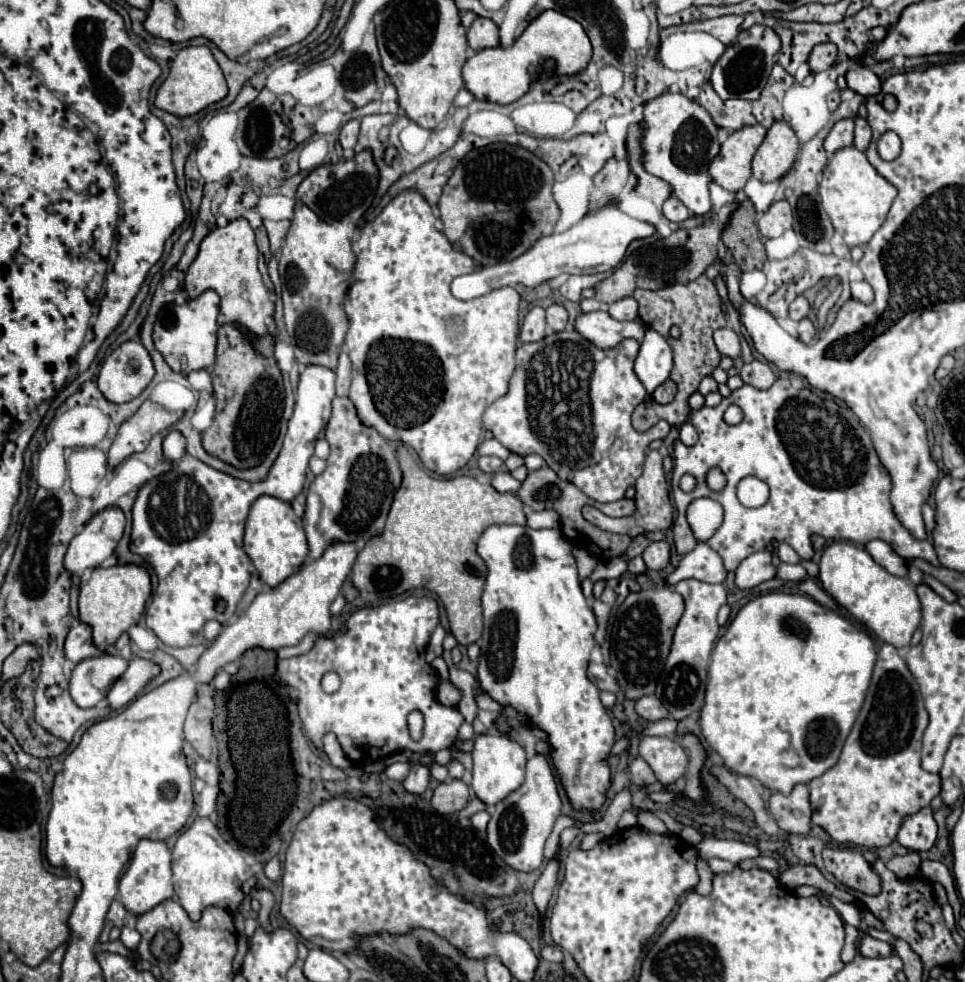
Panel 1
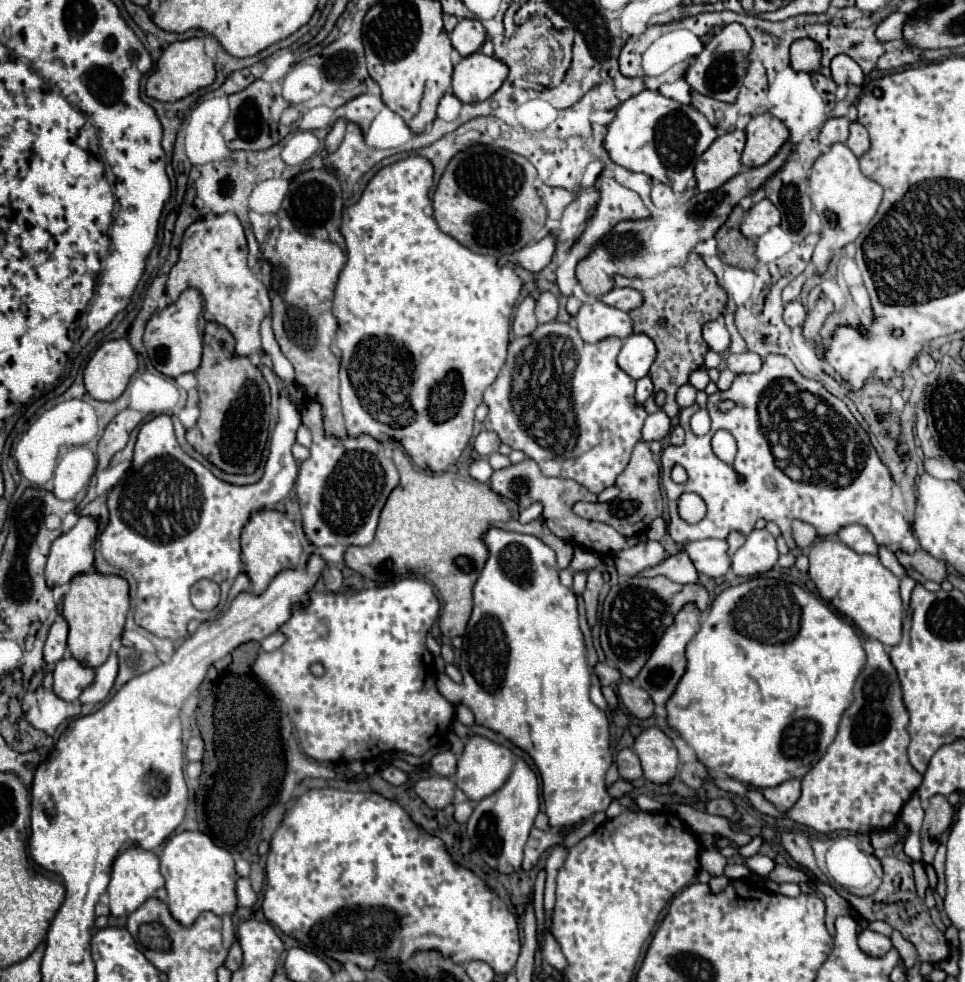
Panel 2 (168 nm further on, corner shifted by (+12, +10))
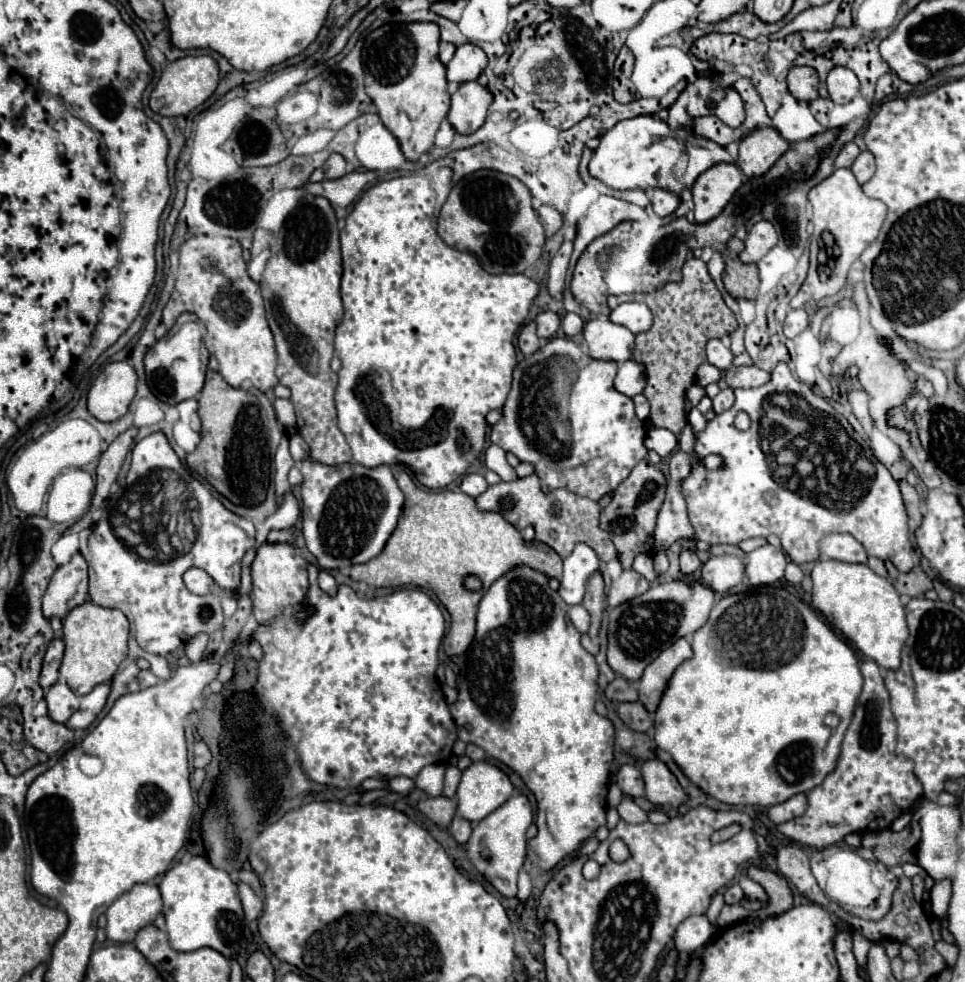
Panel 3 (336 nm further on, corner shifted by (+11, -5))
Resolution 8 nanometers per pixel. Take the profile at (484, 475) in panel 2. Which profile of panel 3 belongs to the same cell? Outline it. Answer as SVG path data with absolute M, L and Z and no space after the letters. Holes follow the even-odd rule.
M478 473L466 475L466 477L462 479L462 485L460 485L460 489L462 489L466 495L470 495L470 497L482 495L482 491L486 491L486 487L488 487L486 479L484 479L482 475L478 475Z

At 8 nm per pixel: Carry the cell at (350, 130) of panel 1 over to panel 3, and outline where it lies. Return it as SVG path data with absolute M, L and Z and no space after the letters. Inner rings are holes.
M332 153L330 157L328 157L328 161L324 163L324 175L326 175L326 179L340 179L340 177L344 177L346 175L346 171L348 171L348 165L346 165L346 161L344 161L344 157L342 155L338 155L338 153Z

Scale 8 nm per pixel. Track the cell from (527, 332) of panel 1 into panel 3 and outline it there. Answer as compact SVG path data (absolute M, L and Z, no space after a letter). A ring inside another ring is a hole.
M530 321L528 325L522 327L522 331L520 331L520 335L518 335L518 347L520 347L520 351L522 351L524 355L532 355L532 353L538 351L540 339L538 339L538 335L536 335L536 323L534 323L534 321Z

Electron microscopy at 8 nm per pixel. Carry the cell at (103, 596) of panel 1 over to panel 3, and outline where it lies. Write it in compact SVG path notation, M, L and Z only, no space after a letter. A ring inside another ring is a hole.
M94 603L74 607L64 619L64 659L60 677L74 689L76 695L90 693L100 683L110 683L118 665L128 653L128 619L118 609L104 609Z

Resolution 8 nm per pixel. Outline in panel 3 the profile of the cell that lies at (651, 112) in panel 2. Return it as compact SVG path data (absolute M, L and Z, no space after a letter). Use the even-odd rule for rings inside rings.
M642 115L616 123L600 137L600 145L588 163L588 171L612 189L662 187L680 193L682 185L690 187L700 173L718 163L734 163L730 153L724 147L718 147L718 143L694 135L690 129L670 131L662 119ZM680 143L682 153L678 153Z

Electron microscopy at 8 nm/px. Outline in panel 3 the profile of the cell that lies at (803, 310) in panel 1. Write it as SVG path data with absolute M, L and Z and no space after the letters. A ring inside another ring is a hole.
M836 169L828 179L824 179L808 193L808 201L812 205L812 223L814 223L814 233L810 243L810 269L806 281L802 283L800 291L790 303L792 307L802 307L808 301L820 301L824 297L836 295L846 285L850 265L878 237L878 231L886 219L886 205L878 199L866 197L850 169ZM824 233L830 233L834 241L826 243L822 237ZM832 255L834 255L832 263L820 261L820 257L826 259ZM822 269L830 269L830 275L826 275L824 279L820 277Z

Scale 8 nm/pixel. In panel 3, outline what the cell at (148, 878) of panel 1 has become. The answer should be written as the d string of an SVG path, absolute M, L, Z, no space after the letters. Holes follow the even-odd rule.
M140 883L134 885L132 891L118 897L106 911L106 937L108 941L122 945L132 943L136 933L154 923L158 913L162 911L162 897L156 885Z

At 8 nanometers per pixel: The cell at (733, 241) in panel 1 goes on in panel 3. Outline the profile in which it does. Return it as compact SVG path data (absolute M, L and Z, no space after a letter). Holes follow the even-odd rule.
M726 245L722 249L722 255L724 255L724 263L726 263L726 269L722 275L726 291L734 299L756 299L758 285L760 285L758 267L742 263L732 245L730 247Z

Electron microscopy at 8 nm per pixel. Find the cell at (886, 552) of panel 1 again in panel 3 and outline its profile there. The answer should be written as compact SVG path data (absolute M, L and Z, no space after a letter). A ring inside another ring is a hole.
M830 533L820 541L820 557L838 559L846 563L866 563L864 547L848 533Z

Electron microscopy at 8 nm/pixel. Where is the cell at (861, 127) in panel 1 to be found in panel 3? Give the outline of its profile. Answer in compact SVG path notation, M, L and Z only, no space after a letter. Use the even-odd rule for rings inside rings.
M862 151L860 157L854 161L852 165L852 173L856 175L858 183L864 185L876 171L876 165L874 165L874 155L870 151Z

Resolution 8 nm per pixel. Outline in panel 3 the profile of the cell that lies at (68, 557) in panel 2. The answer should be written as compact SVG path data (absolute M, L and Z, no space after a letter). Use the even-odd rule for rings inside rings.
M76 553L70 563L58 567L52 575L48 589L42 599L42 613L46 619L64 619L74 607L86 603L88 599L88 567L80 553Z

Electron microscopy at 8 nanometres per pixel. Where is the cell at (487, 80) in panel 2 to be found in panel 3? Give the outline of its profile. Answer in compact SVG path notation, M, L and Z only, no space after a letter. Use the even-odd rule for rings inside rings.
M468 81L458 87L452 95L448 121L460 135L470 135L482 127L486 111L492 103L492 93L478 81Z

